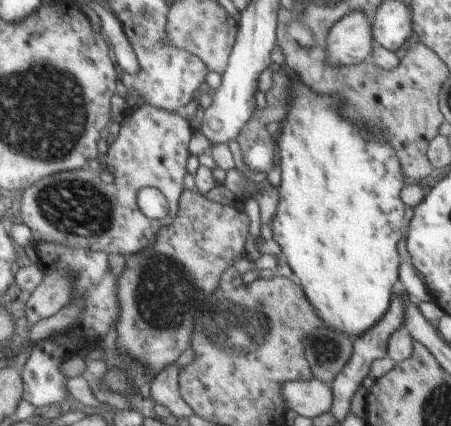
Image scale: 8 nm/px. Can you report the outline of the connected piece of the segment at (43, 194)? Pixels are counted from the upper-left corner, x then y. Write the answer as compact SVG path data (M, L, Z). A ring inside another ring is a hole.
M143 103L139 108L128 109L121 122L117 140L109 151L95 162L81 169L57 172L24 189L20 199L21 218L24 226L31 232L33 242L44 241L59 243L77 249L88 248L92 251L115 252L124 255L135 253L148 245L155 234L171 223L174 216L174 200L182 193L182 174L186 173L184 162L189 155L186 150L190 138L190 128L184 116ZM140 188L158 189L169 203L166 216L149 219L142 214L137 205L137 192Z

